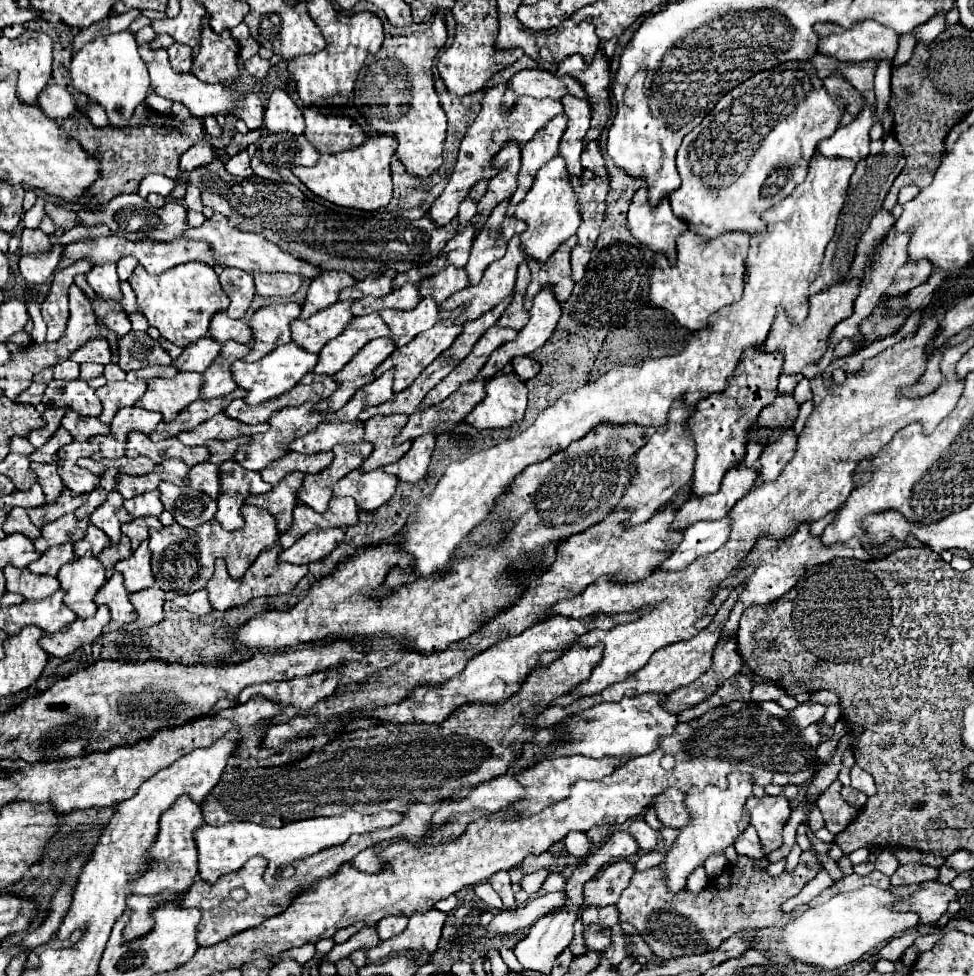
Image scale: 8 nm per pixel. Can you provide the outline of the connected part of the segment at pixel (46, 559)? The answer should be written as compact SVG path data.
M59 544L59 546L51 546L47 552L41 554L39 560L35 560L31 566L27 566L33 574L47 574L47 576L57 576L59 568L63 564L75 562L75 554L73 554L73 544Z

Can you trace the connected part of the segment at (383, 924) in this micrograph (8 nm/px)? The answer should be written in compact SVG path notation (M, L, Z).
M387 916L377 924L377 932L381 940L389 940L401 934L405 928L407 928L407 916Z

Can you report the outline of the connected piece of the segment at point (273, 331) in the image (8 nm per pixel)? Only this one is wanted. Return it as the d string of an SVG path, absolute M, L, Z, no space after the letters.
M269 304L255 312L249 326L253 328L253 348L245 356L245 360L257 362L275 348L291 342L291 322L299 318L301 304Z

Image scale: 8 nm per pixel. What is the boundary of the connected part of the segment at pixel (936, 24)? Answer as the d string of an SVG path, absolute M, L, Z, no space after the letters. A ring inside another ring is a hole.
M939 10L939 14L935 14L933 20L927 20L923 26L917 28L917 42L935 40L943 30L945 30L945 10Z

